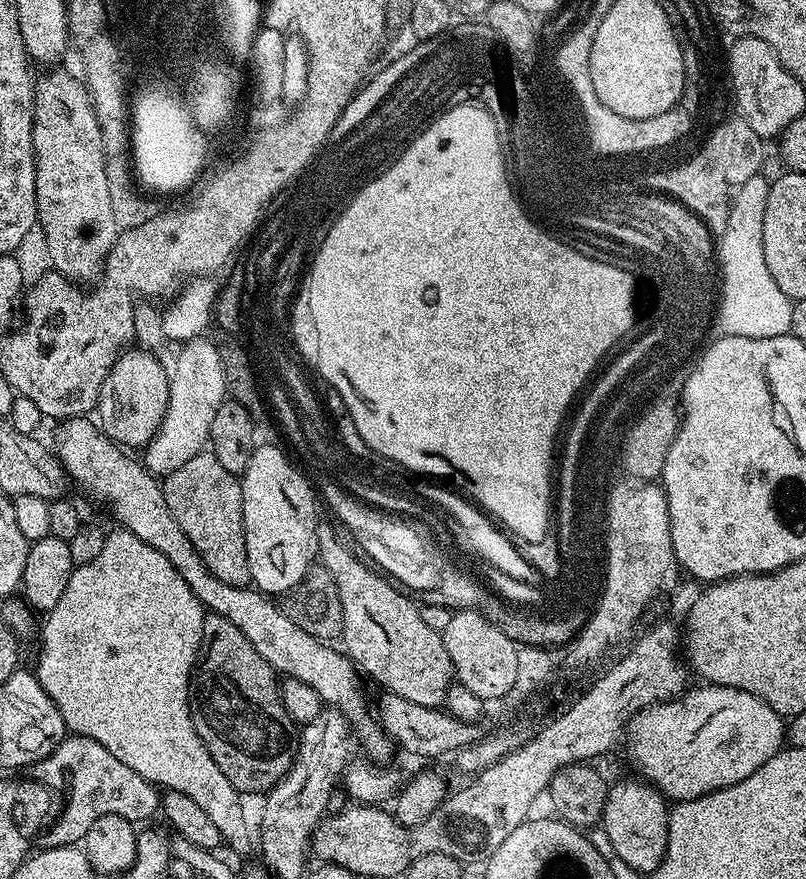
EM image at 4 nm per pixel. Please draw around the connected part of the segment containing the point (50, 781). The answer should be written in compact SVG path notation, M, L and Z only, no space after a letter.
M65 735L49 756L31 765L30 773L45 788L44 808L48 813L40 825L27 826L26 832L37 849L76 846L102 814L118 814L133 822L148 820L162 808L162 792L142 774L118 762L106 746L98 746L85 736Z

